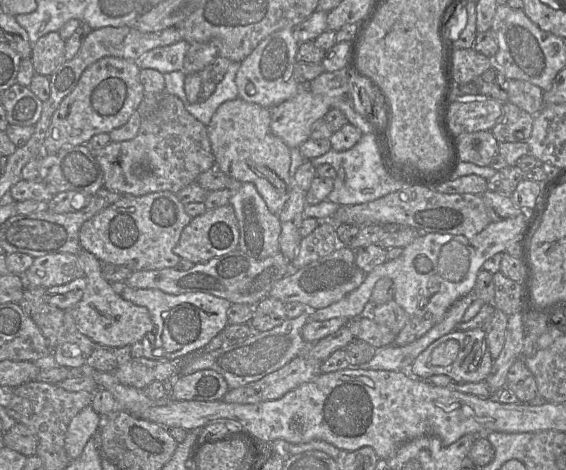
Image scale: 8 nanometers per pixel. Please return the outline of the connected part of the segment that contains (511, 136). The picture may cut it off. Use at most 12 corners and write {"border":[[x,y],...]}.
{"border":[[507,101],[491,132],[499,143],[526,142],[534,115]]}

